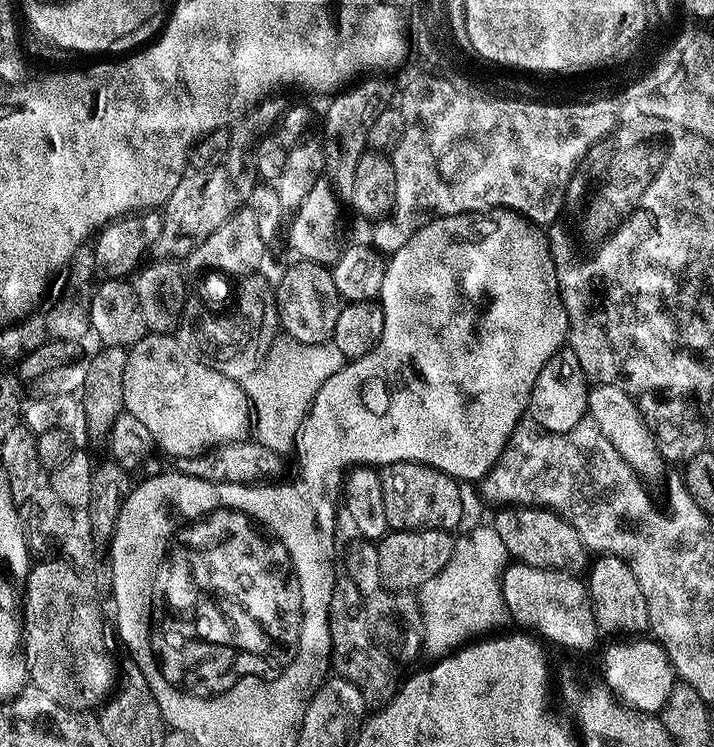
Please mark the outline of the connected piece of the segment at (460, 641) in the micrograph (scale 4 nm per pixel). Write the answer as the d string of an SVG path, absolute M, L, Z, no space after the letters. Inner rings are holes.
M493 525L478 526L453 541L450 560L418 590L423 618L423 651L432 658L447 656L468 641L497 631L508 615L500 577L509 555Z

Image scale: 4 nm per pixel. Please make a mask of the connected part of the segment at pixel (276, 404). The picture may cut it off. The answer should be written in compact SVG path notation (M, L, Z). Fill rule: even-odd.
M287 338L277 339L265 354L258 370L254 370L254 374L242 382L252 406L256 443L281 454L291 453L296 447L296 435L308 416L312 400L318 390L322 390L326 378L338 374L345 363L342 350L338 350L334 343L307 344Z

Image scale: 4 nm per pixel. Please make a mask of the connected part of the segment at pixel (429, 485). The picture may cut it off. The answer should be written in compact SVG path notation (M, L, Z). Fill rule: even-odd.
M398 462L389 464L380 472L382 482L382 506L386 508L386 522L392 530L415 530L417 528L438 528L453 530L464 516L464 496L460 493L461 485L452 477L446 476L425 464Z

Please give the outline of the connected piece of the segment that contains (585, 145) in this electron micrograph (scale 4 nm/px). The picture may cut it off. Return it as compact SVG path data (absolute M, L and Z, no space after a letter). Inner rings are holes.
M435 78L418 80L409 85L404 84L402 90L404 97L400 101L398 100L398 107L404 119L404 129L398 146L390 153L390 159L394 166L394 202L396 206L393 208L391 216L379 221L373 227L376 229L373 230L372 237L370 237L372 247L381 254L391 254L402 250L402 246L406 246L408 239L419 228L427 224L428 221L436 219L437 216L453 216L467 212L486 212L494 208L506 208L509 212L516 212L519 216L526 217L537 226L551 225L562 212L562 200L561 197L556 197L556 191L559 188L561 191L562 185L573 175L578 162L584 159L589 150L599 140L607 138L607 130L612 126L611 111L603 105L593 105L588 108L547 108L541 102L529 102L524 98L455 97L450 84L447 82L440 84Z

